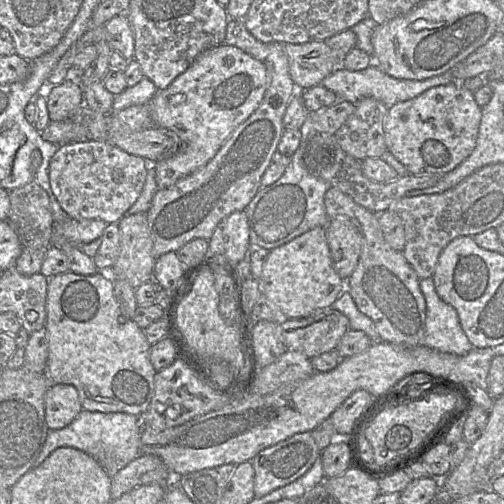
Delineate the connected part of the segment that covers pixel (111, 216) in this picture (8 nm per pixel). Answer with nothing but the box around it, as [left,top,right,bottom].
[50,141,149,224]

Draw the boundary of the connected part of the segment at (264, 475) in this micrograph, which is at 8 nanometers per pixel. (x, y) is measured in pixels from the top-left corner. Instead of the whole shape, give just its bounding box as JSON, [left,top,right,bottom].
[251,432,321,498]

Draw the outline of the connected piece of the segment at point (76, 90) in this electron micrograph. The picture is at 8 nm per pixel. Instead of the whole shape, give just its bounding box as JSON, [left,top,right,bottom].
[38,80,84,121]

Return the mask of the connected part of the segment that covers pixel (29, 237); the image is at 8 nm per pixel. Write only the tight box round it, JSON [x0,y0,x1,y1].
[8,183,54,275]

